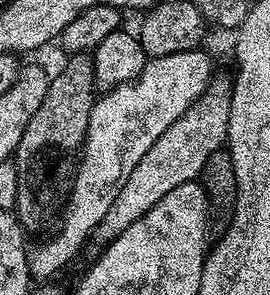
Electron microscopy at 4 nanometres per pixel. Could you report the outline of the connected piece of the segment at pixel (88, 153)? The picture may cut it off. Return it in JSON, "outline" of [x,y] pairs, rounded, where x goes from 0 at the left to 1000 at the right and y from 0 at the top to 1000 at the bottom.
{"outline":[[[741,159],[607,193],[556,197],[493,275],[467,275],[426,302],[393,305],[356,339],[344,376],[330,390],[322,464],[307,478],[300,529],[289,536],[293,563],[278,573],[278,617],[263,627],[263,671],[248,681],[233,753],[178,817],[111,834],[100,898],[115,908],[119,942],[159,946],[144,939],[167,936],[174,912],[189,925],[219,925],[289,864],[293,841],[319,824],[322,803],[330,817],[352,773],[389,736],[389,715],[419,702],[419,675],[433,675],[456,624],[478,607],[478,593],[493,593],[493,573],[522,553],[522,539],[537,539],[537,519],[567,498],[567,485],[581,485],[581,471],[596,471],[596,458],[611,458],[626,431],[641,431],[641,417],[656,417],[656,403],[670,403],[670,390],[685,390],[685,376],[700,376],[715,346],[763,308],[767,292],[781,285],[789,237],[781,237],[781,193],[759,169],[763,163]]]}

